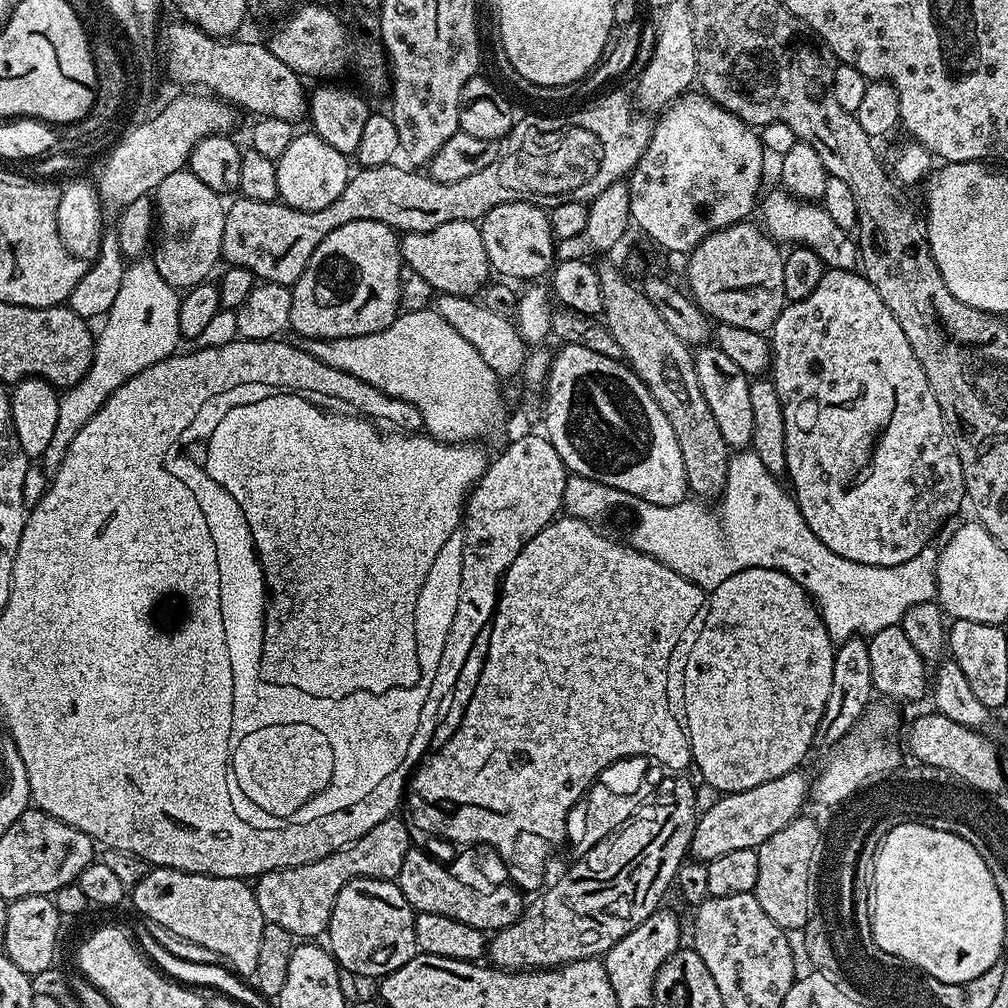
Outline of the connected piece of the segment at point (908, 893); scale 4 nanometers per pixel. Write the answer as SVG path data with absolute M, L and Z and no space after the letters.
M922 823L900 824L885 834L871 861L871 943L905 957L907 961L917 961L923 968L935 970L936 976L945 976L957 984L986 974L986 970L1001 959L1006 919L1003 898L995 885L994 875L969 841L956 833Z

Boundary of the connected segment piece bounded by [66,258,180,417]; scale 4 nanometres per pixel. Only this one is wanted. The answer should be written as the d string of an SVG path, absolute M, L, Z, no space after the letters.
M155 259L131 261L125 267L118 298L114 298L114 306L103 317L101 324L104 325L100 332L98 328L90 370L81 383L67 389L67 399L69 396L76 403L77 410L84 412L85 417L92 416L103 406L116 385L126 382L129 376L138 374L146 370L146 366L161 360L162 354L175 353L179 309L180 296L177 289L170 287L158 274Z

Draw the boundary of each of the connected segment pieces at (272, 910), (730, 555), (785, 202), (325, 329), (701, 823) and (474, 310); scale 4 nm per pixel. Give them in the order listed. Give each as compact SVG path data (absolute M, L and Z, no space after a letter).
M396 814L388 816L378 822L374 830L366 830L362 838L326 858L318 858L297 868L279 868L259 877L254 891L258 910L262 910L265 921L282 926L282 930L289 932L293 938L320 938L327 933L334 902L346 882L358 878L395 881L408 849L414 844L408 833L409 825L404 825L398 817Z
M740 450L728 461L728 477L726 486L718 497L720 513L711 512L707 503L696 498L685 498L682 502L670 506L658 506L650 502L642 502L642 498L630 498L623 511L633 516L631 547L646 553L659 564L674 570L691 584L703 588L705 593L712 593L726 578L738 574L747 568L769 568L778 570L794 582L798 582L804 591L812 597L822 619L828 636L837 645L846 643L852 637L868 637L887 626L900 624L905 612L914 605L933 601L936 597L936 572L939 551L932 546L923 548L907 562L896 566L866 566L862 562L850 562L850 558L842 558L842 554L834 554L830 546L826 546L806 526L806 518L802 518L802 510L796 505L795 497L789 496L780 489L781 481L762 466L762 458L751 450Z
M777 190L766 196L763 197L758 212L764 215L763 231L767 232L773 240L783 242L785 245L788 243L788 246L812 248L814 254L823 262L825 269L837 268L851 272L857 267L857 241L848 230L838 226L819 203L801 202L783 190Z
M351 220L346 222L346 226L338 226L338 230L334 230L334 234L326 234L326 238L322 238L318 250L314 250L314 254L310 254L310 262L306 262L306 270L302 270L296 283L291 285L292 305L289 316L291 331L296 331L304 340L329 340L330 338L354 338L362 334L374 334L386 330L386 326L395 322L402 311L400 305L401 267L400 240L390 226L373 220Z
M803 771L787 772L782 778L774 778L762 786L754 786L754 790L742 790L741 792L730 792L721 795L708 809L699 813L696 829L692 835L691 855L697 856L701 862L707 862L714 858L722 858L722 854L730 854L730 850L746 850L747 848L757 849L766 838L771 838L782 830L790 821L801 815L804 799L807 801L810 796L809 777L803 776Z
M437 295L434 311L442 314L442 318L446 318L446 322L450 322L450 326L454 326L454 330L458 330L458 334L462 334L462 338L466 338L466 342L470 342L478 354L482 354L482 362L486 362L486 366L490 366L496 376L517 377L522 372L530 348L511 319L494 314L484 308L479 299L470 296Z

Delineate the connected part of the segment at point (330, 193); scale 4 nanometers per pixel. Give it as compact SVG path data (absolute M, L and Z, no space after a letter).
M305 131L305 136L293 135L290 146L286 146L282 158L276 161L278 174L278 197L289 208L297 208L303 212L322 210L322 206L330 206L342 190L346 190L350 167L349 157L345 153L334 150L330 142L326 142L315 132Z

